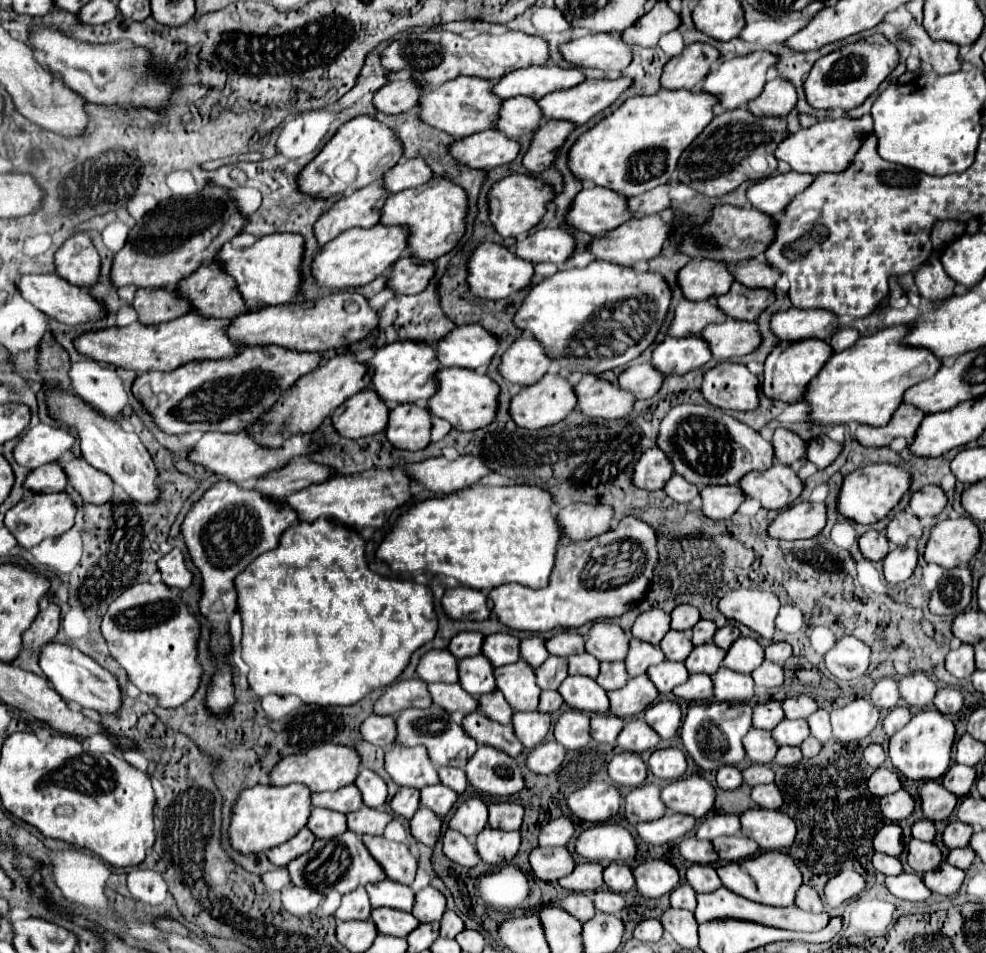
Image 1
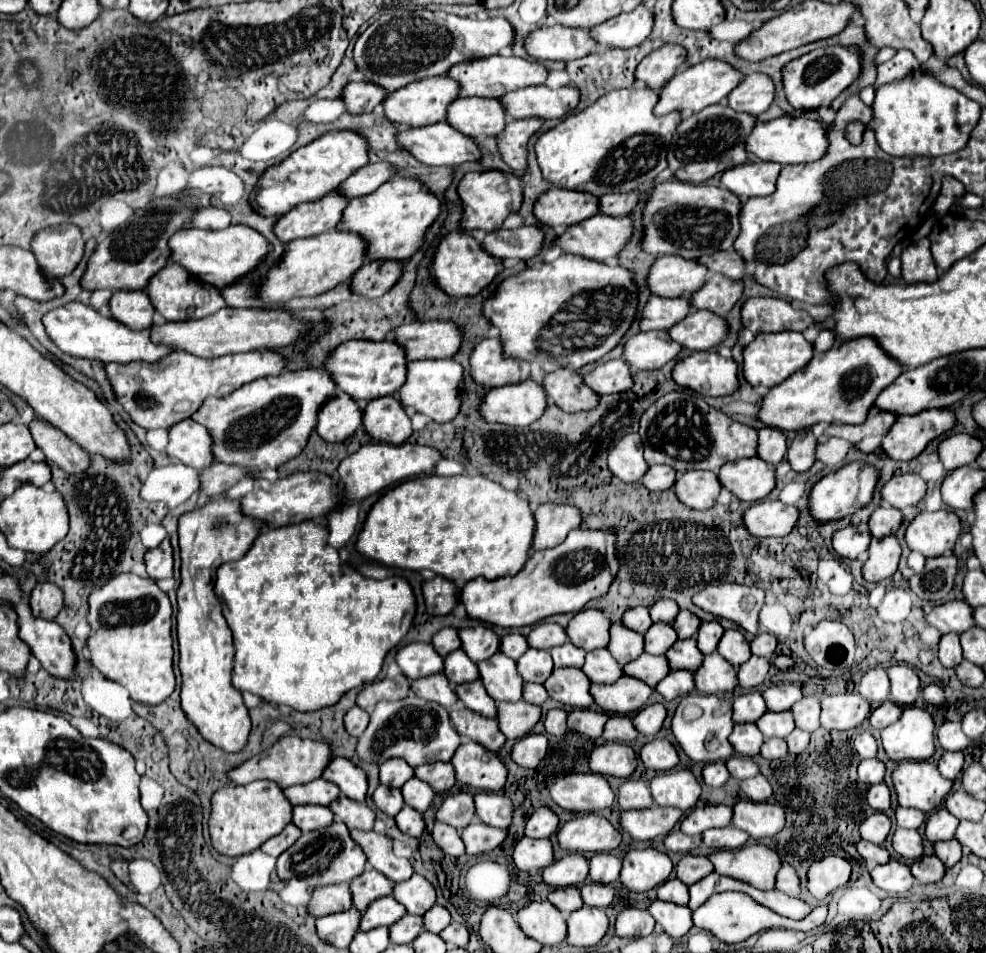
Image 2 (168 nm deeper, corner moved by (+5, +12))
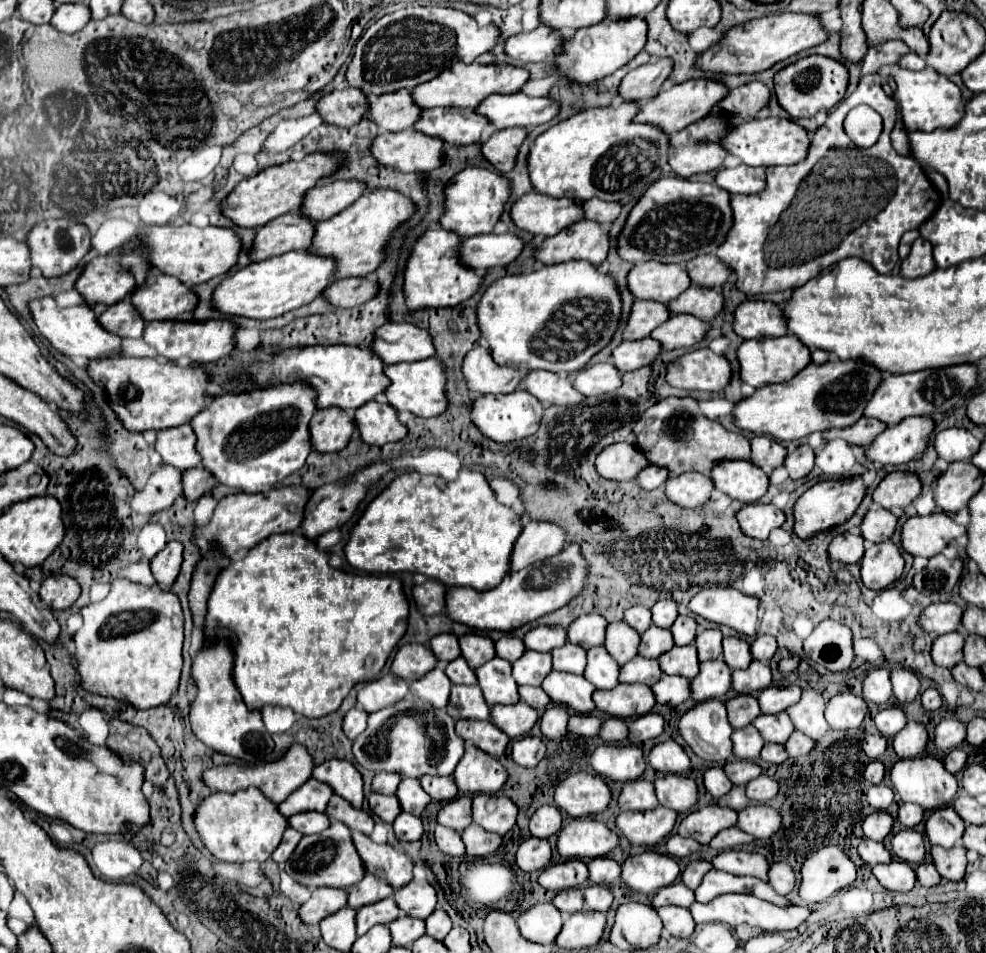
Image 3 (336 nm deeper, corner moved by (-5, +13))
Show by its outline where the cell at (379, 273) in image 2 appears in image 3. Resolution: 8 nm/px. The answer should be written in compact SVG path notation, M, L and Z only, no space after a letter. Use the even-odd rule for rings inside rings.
M350 277L330 283L322 295L336 309L352 309L366 303L376 293L378 287L374 281L368 281L366 277Z

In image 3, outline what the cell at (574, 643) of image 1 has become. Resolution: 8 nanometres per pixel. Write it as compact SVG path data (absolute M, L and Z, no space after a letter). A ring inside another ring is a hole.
M538 625L534 629L530 629L526 635L524 635L524 645L526 649L532 649L532 651L552 651L554 647L562 647L566 643L566 631L558 625L554 627L546 627L546 625Z

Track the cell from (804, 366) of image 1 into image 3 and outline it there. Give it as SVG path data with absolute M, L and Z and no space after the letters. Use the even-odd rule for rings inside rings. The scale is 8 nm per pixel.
M792 333L784 337L772 337L772 339L752 339L744 341L738 347L738 361L740 361L740 379L746 385L752 385L754 389L770 385L770 383L782 383L790 381L800 369L804 369L810 363L810 351L798 337Z

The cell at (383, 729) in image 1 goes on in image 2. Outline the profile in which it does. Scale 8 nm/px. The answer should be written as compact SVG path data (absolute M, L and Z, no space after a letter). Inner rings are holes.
M360 706L350 708L348 714L346 714L346 718L344 718L348 734L352 734L352 736L364 734L364 730L368 728L368 718L370 718L370 714L366 710L362 710Z

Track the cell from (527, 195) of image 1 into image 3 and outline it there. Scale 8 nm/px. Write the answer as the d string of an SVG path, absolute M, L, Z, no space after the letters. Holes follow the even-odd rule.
M466 167L450 181L450 185L446 185L440 225L446 231L458 233L460 237L490 233L496 221L500 219L500 213L504 211L508 197L510 197L510 185L504 175L480 167Z

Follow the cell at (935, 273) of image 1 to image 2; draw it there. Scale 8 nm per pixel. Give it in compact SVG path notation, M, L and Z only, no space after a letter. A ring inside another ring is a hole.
M920 238L916 244L910 244L900 254L902 276L908 284L916 282L936 282L938 270L930 252L928 238Z

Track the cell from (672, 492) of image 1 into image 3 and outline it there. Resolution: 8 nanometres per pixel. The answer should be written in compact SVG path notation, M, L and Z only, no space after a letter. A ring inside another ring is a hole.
M648 465L648 469L642 469L642 473L638 473L636 481L642 489L658 489L666 483L668 479L668 469L662 469L658 465Z

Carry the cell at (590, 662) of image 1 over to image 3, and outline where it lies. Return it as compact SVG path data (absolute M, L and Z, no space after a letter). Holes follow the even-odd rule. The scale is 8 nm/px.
M566 643L558 649L552 649L552 667L556 671L566 671L574 675L582 675L586 667L586 651L574 643Z

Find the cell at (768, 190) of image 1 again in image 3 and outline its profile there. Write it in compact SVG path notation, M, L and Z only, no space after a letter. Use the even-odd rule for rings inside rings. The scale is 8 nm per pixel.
M736 165L730 169L720 169L714 177L714 183L728 193L760 193L766 187L764 167L748 167L748 165Z

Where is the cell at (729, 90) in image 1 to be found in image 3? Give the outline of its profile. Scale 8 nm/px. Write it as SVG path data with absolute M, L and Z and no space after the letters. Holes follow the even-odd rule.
M690 79L686 83L670 87L668 91L658 93L654 99L646 101L640 107L640 111L636 113L634 121L654 125L654 127L662 129L666 135L670 135L670 133L682 131L684 127L692 125L694 121L700 121L702 117L706 117L708 111L712 107L716 107L722 97L726 97L726 93L728 93L728 89L724 85L720 85L720 83L714 83L714 81L708 81L708 79Z

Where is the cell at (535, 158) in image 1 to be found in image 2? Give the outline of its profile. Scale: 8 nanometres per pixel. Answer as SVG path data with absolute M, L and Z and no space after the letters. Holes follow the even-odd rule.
M542 118L512 120L508 122L504 134L498 136L500 154L512 170L522 172L528 166L528 140L532 134L540 130L542 124L544 124Z

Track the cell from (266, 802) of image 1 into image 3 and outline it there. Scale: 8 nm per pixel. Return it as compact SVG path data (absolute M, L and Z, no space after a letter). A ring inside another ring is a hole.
M250 787L236 793L210 793L194 811L194 827L214 859L226 863L264 863L278 847L288 823L286 817L280 815L276 803L266 801L256 787Z

